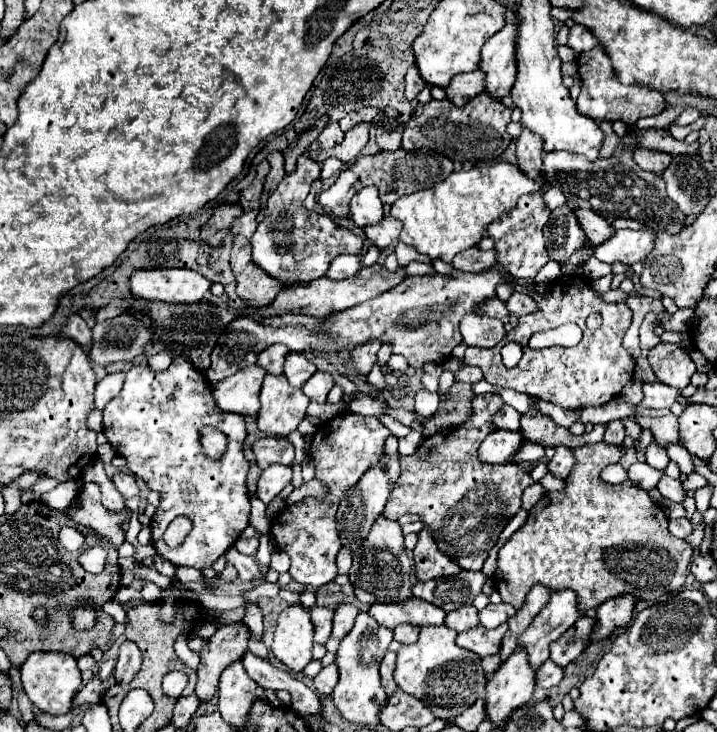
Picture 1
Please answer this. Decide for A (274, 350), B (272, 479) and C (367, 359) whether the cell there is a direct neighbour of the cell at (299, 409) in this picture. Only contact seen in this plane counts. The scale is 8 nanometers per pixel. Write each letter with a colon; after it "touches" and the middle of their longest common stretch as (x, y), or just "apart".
A: touches (274, 374)
B: apart
C: apart

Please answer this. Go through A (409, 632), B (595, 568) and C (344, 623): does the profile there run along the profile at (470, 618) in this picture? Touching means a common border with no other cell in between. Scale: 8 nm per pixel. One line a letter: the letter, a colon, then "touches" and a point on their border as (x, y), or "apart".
A: apart
B: apart
C: apart

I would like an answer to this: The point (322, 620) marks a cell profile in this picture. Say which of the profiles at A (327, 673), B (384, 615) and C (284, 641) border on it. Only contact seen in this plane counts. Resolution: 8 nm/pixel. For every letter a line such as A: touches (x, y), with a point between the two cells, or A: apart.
A: apart
B: apart
C: touches (311, 624)

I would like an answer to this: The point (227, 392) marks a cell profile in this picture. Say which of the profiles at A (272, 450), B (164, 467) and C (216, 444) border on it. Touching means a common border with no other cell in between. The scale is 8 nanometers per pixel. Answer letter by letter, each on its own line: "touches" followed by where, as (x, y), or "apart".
A: apart
B: touches (220, 407)
C: apart

